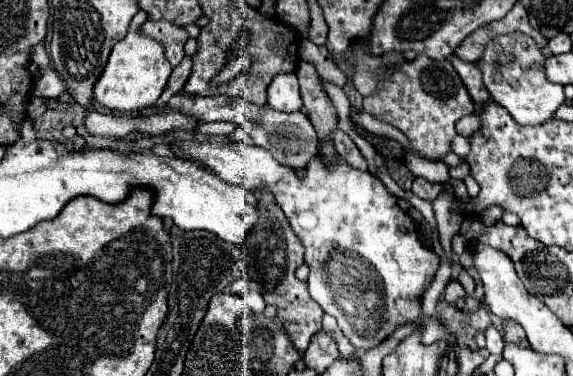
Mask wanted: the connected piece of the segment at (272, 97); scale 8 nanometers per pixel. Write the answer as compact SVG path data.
M280 73L268 87L268 105L276 111L294 113L300 111L302 99L298 91L298 79L294 73Z

